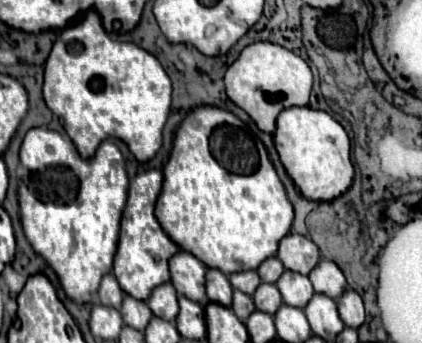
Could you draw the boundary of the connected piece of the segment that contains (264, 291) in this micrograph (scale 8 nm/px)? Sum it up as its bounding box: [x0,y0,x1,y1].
[254,284,282,316]

